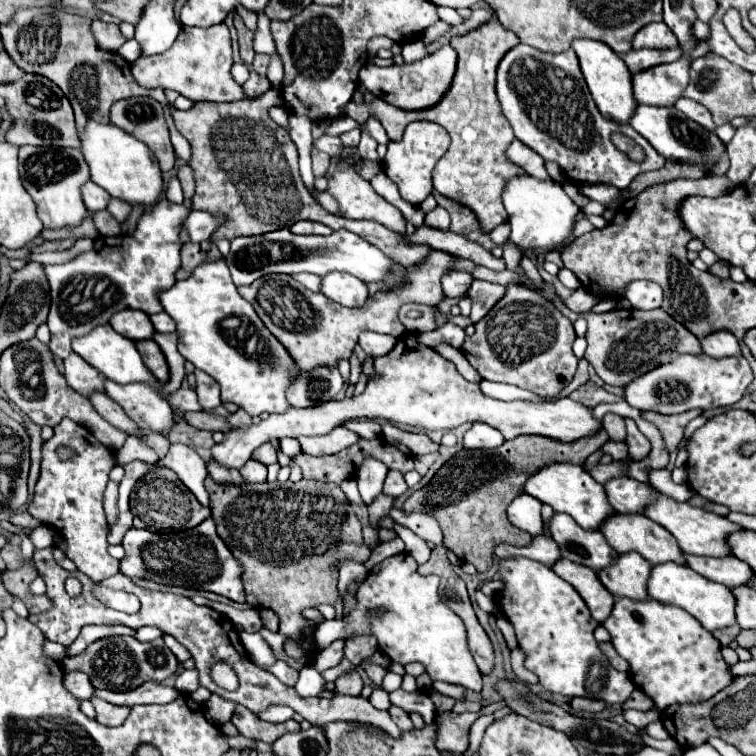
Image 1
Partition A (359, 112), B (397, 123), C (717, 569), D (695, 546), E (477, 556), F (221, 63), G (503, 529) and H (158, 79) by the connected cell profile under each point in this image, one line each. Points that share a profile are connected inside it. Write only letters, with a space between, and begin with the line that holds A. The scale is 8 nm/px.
A B
C
D
E G
F H

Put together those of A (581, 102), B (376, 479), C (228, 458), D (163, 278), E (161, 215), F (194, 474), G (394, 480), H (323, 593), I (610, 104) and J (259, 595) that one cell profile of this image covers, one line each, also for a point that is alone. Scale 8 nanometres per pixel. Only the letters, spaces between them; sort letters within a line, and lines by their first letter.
A
B
C
D E
F
G
H J
I

